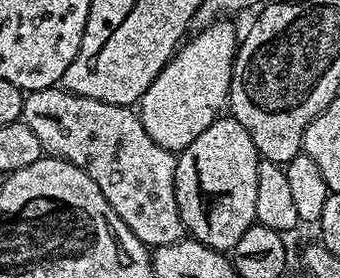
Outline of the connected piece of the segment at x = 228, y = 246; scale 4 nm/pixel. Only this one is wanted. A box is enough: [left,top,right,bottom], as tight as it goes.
[174,115,259,251]

